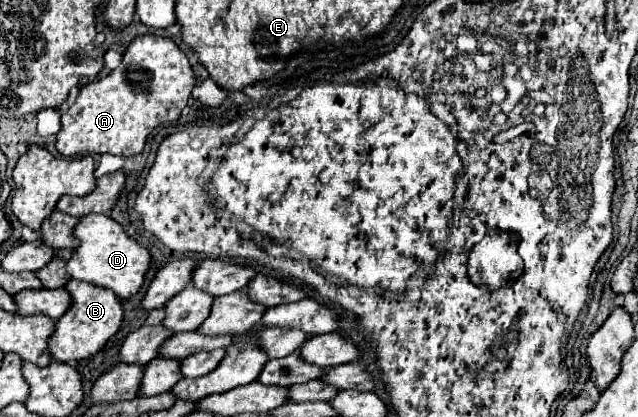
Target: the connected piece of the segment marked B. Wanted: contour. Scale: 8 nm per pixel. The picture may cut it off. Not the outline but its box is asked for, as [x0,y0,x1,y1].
[49,279,123,363]

